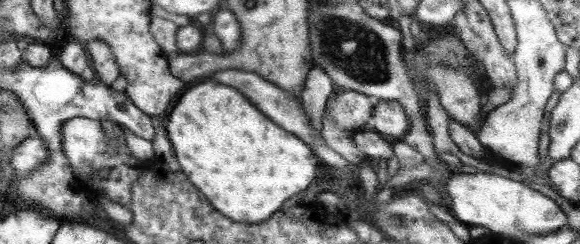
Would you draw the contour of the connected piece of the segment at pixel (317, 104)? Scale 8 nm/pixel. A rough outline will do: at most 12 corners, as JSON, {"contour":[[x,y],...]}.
{"contour":[[320,67],[306,73],[299,96],[309,127],[321,131],[333,82]]}

